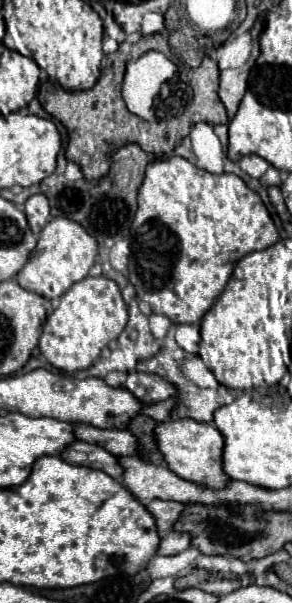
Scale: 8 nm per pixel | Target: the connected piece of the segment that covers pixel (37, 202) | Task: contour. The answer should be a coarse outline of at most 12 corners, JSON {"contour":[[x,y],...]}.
{"contour":[[43,193],[25,201],[25,215],[35,235],[49,223],[49,201]]}

